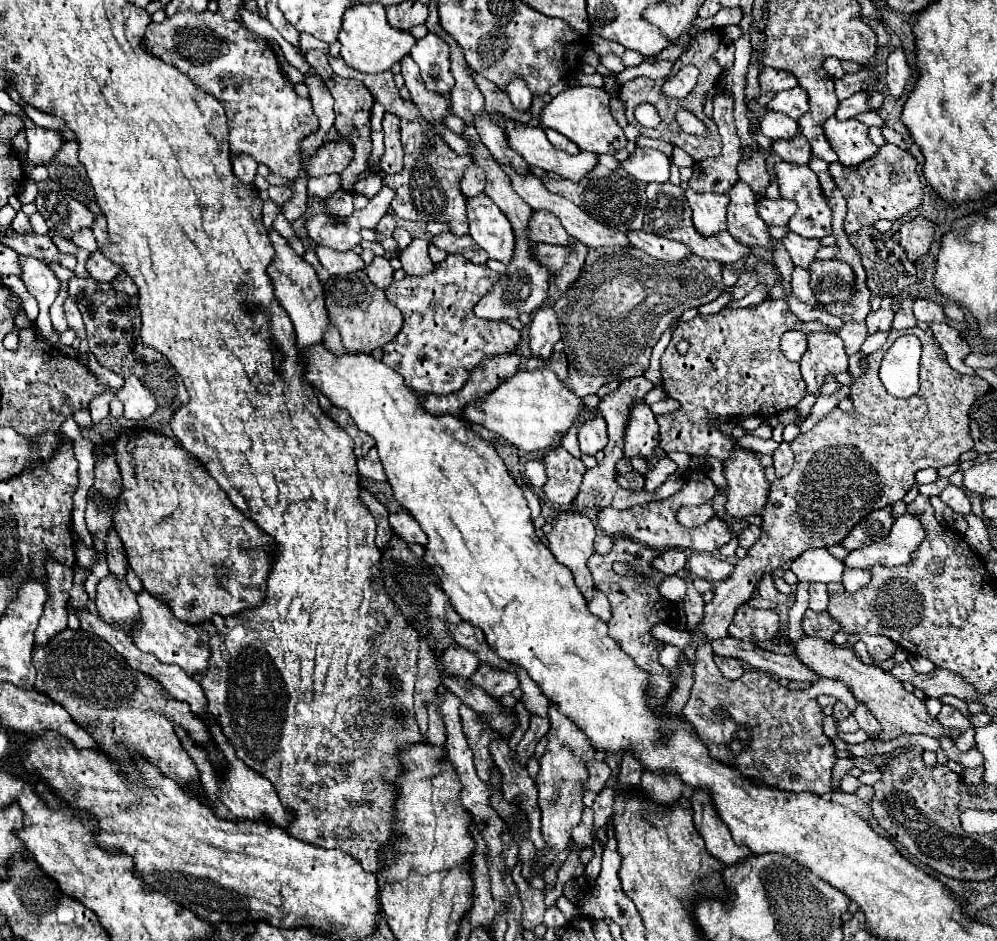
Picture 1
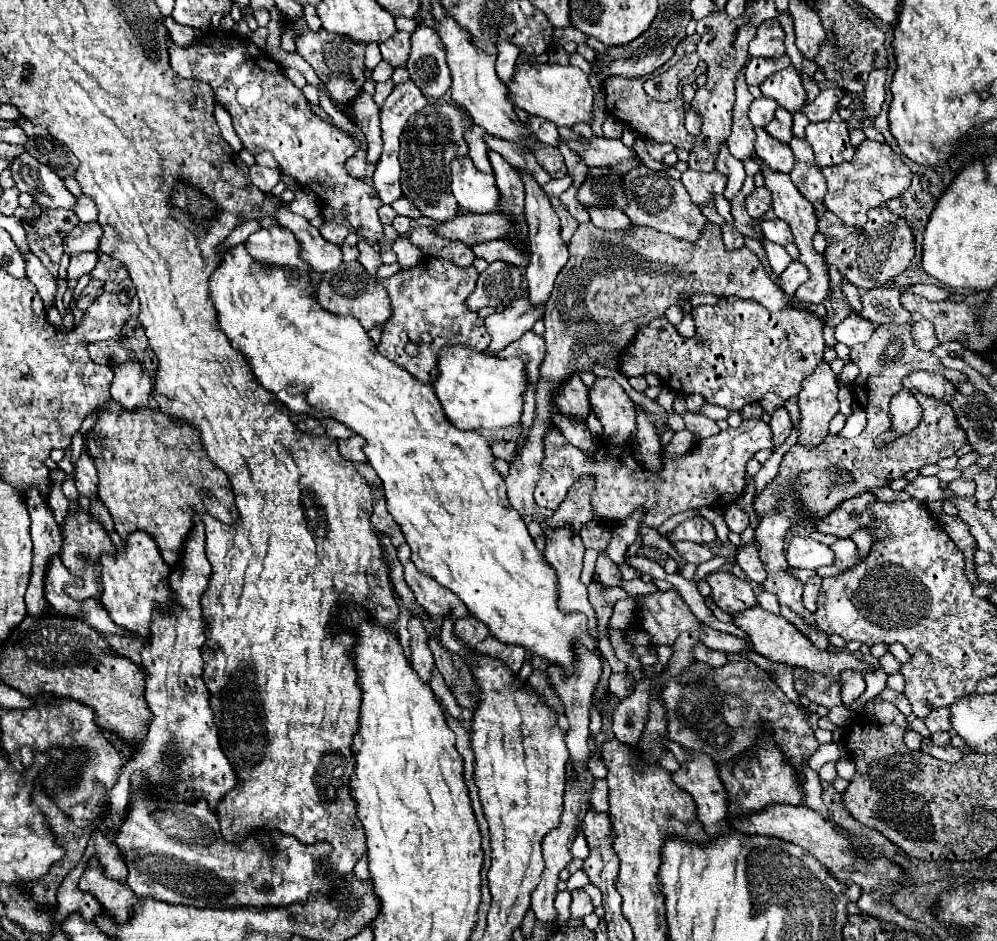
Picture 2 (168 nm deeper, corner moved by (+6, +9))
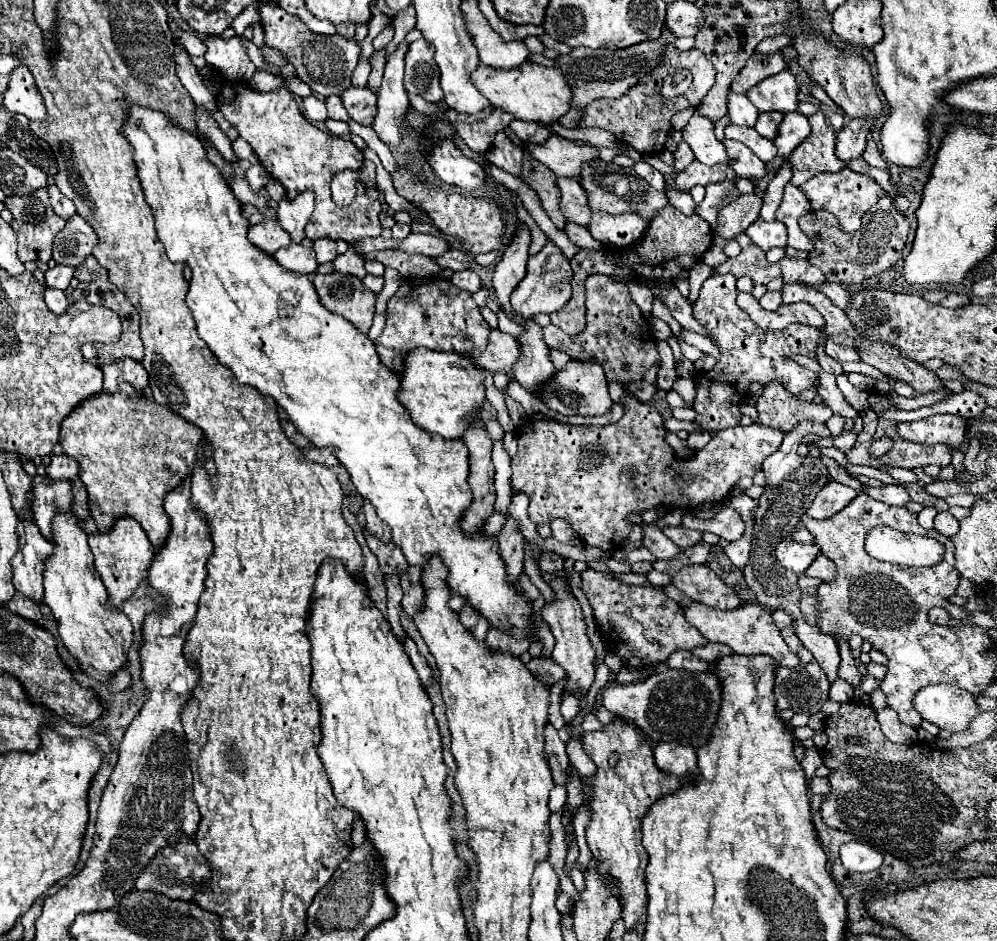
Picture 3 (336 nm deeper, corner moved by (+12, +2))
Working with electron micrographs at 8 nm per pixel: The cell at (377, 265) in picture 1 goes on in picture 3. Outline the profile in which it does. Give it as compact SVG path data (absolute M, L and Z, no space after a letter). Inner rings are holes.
M350 247L346 253L342 253L334 259L334 271L350 273L358 279L364 279L368 275L364 269L364 257L358 251L354 251L354 247Z

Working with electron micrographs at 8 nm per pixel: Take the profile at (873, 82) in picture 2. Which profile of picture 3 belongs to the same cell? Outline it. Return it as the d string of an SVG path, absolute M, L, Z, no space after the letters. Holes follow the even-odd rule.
M864 119L850 121L848 125L842 127L842 131L836 137L836 155L840 155L842 161L860 157L866 147L868 135L870 131L868 127L864 127Z

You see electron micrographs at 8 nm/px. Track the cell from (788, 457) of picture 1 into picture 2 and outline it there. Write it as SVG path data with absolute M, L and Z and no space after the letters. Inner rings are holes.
M776 406L776 410L772 412L772 420L770 420L770 428L774 432L774 444L780 446L792 430L792 422L790 422L790 414L784 406Z

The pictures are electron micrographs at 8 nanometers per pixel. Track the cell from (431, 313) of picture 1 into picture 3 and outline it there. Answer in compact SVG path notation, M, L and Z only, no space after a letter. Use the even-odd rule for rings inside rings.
M428 277L428 279L404 279L398 291L388 301L388 319L382 335L374 341L380 361L400 371L404 367L404 355L414 347L426 347L436 351L466 353L472 357L474 351L484 351L488 345L490 327L480 315L470 291L456 287L450 279Z

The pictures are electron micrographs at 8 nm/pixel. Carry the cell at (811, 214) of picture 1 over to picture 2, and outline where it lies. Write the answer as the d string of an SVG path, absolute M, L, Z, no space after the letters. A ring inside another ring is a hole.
M754 128L756 132L756 152L778 172L790 172L794 168L794 156L788 144L774 140L764 128Z

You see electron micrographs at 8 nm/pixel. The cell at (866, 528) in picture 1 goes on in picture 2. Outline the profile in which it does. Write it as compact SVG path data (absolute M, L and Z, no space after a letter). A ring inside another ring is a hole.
M870 492L844 500L828 516L816 520L816 530L822 534L834 534L836 538L850 538L858 528L864 528L870 522L870 514L866 512L870 500L874 500L874 494Z

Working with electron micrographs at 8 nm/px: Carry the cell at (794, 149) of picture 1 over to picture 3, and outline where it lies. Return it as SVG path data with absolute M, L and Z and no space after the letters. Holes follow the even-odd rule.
M760 113L760 117L758 117L758 121L756 121L756 131L762 135L762 137L766 137L766 139L774 139L776 137L776 129L778 129L778 125L782 123L782 113Z

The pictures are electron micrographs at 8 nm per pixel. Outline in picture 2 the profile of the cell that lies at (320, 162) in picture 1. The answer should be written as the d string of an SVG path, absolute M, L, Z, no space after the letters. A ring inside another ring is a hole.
M234 36L224 40L202 38L202 42L188 48L168 42L168 48L170 64L178 76L210 84L216 102L230 112L234 130L246 150L254 156L264 150L272 152L284 174L318 194L324 204L324 220L346 220L368 242L384 238L378 218L378 208L382 206L378 192L362 180L352 178L344 168L344 162L358 150L358 142L348 132L316 116L302 90L284 76L278 64L268 60L250 40Z

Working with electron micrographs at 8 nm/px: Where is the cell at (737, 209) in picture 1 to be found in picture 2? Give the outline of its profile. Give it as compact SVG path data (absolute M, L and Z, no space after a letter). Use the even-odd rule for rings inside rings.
M720 144L720 150L718 150L718 156L716 156L716 170L726 174L728 176L728 186L724 190L724 196L730 200L734 198L742 184L744 184L744 178L746 178L746 172L744 172L744 164L740 160L736 160L730 152L728 152L728 146L726 144Z

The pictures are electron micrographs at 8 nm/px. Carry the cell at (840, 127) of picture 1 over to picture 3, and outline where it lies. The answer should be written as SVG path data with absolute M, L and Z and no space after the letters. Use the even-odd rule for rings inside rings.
M822 113L810 115L812 133L792 151L792 183L802 185L808 179L812 179L818 173L824 171L840 171L846 167L842 159L834 153L836 143L836 131L826 121Z

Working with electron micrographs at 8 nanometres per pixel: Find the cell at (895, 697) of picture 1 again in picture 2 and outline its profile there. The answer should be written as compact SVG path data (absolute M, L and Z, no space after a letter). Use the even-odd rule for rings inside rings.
M754 606L754 608L748 608L748 610L742 610L742 612L734 612L732 614L732 622L744 630L756 652L774 660L774 662L784 662L784 664L792 664L792 666L804 666L808 670L814 670L814 672L822 672L834 680L840 682L840 672L846 670L846 668L858 668L862 674L866 674L870 670L870 664L862 662L862 660L856 660L850 652L846 650L840 650L840 652L832 652L830 650L818 650L814 648L814 644L810 644L810 640L806 640L806 636L802 636L784 616L774 616L772 612L764 610L762 606Z

